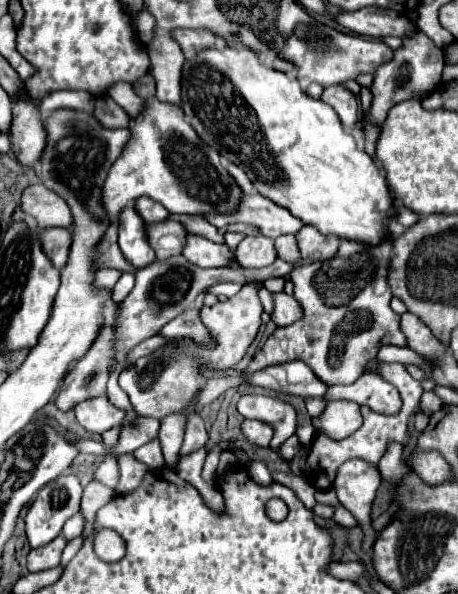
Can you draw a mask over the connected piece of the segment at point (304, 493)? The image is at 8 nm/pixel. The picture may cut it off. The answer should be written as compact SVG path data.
M280 474L280 480L282 484L286 484L288 488L292 488L296 492L296 496L304 502L306 508L314 508L316 500L314 500L314 492L316 488L302 476L294 476L294 474Z

